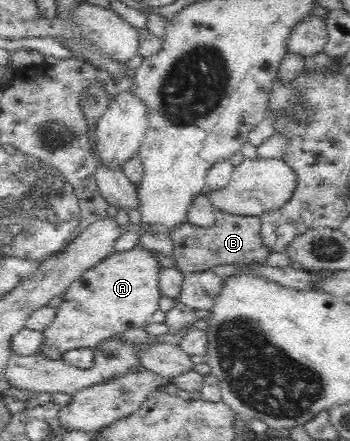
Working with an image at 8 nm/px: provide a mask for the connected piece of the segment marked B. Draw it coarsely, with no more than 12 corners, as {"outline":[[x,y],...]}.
{"outline":[[258,216],[170,232],[182,274],[265,263]]}

